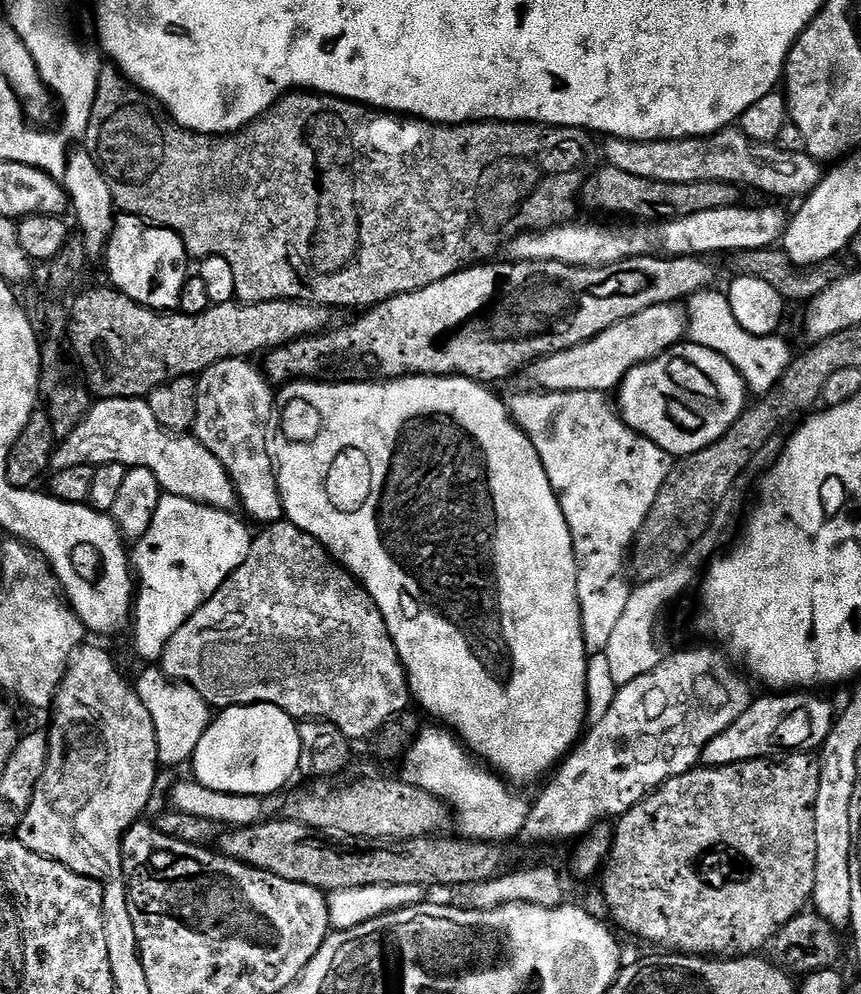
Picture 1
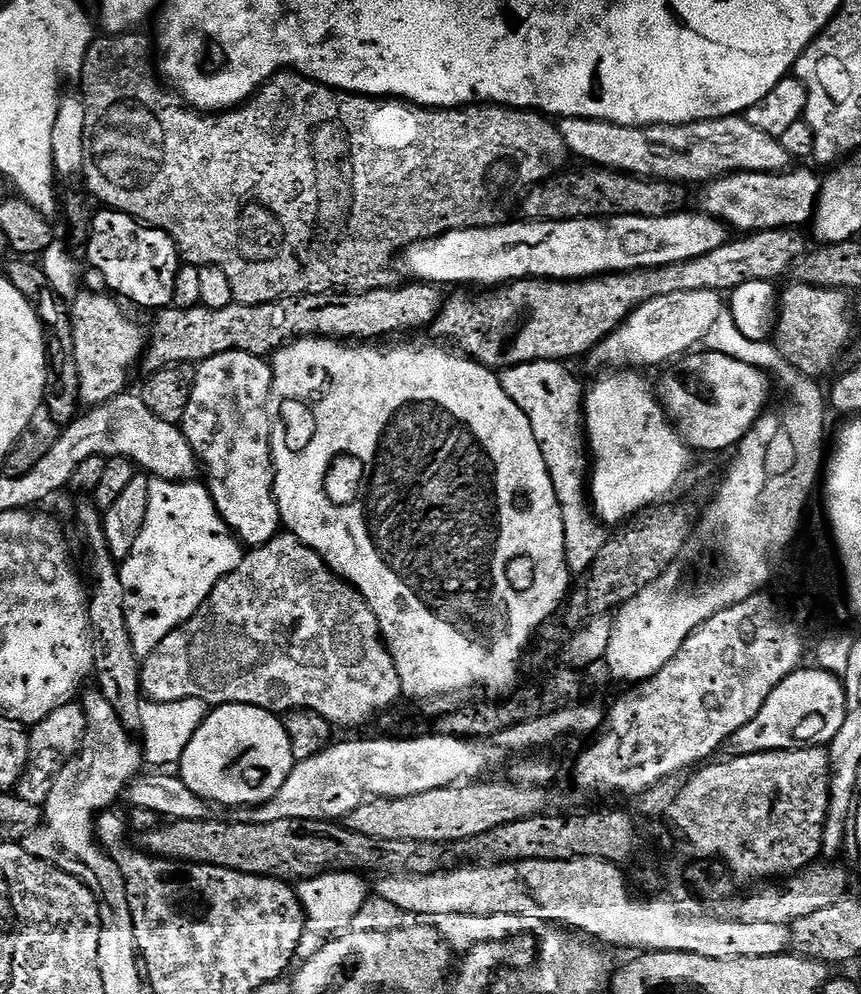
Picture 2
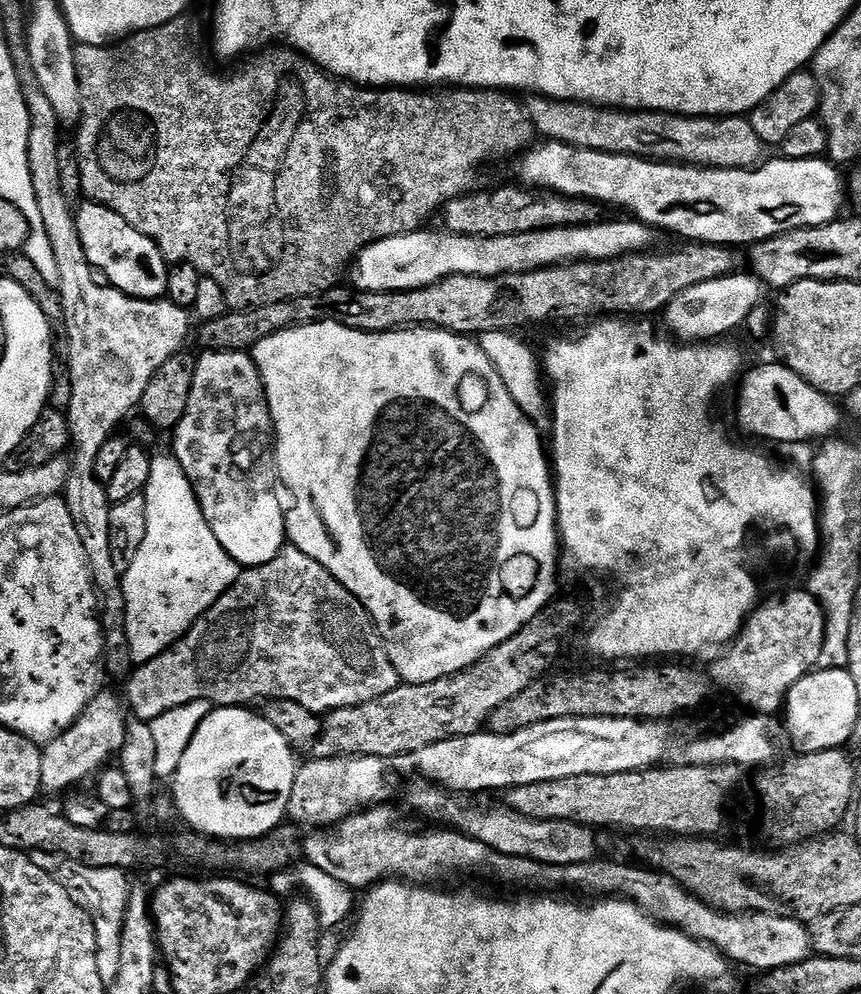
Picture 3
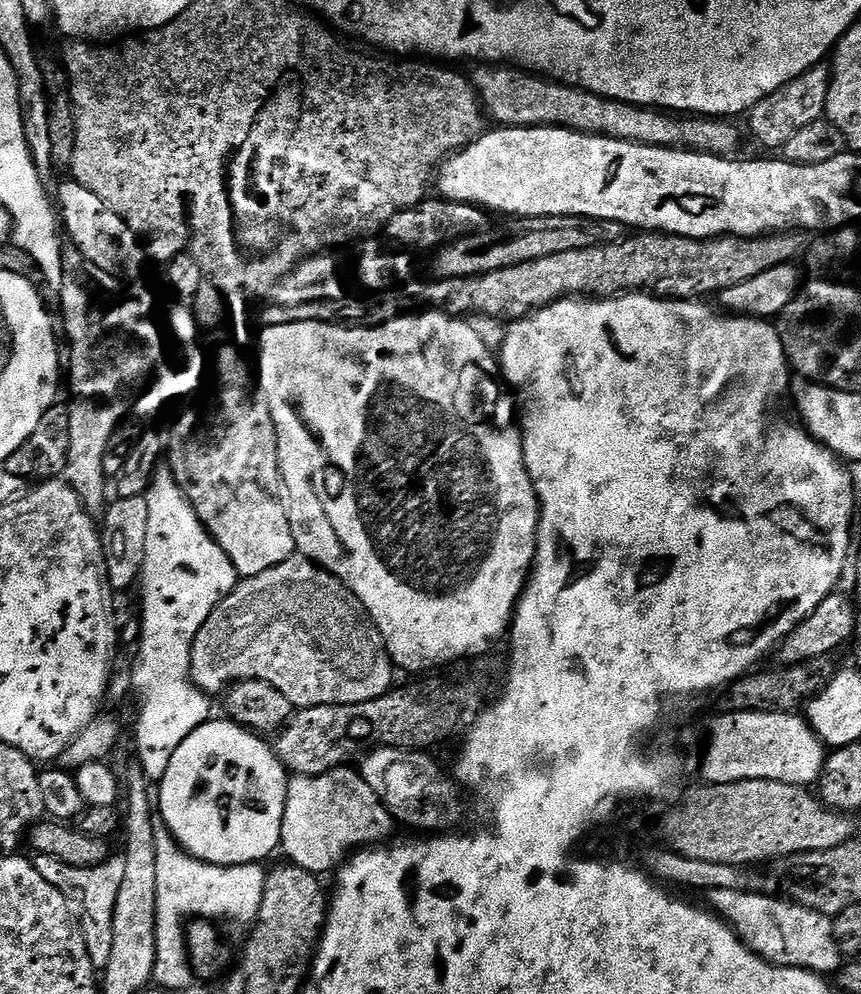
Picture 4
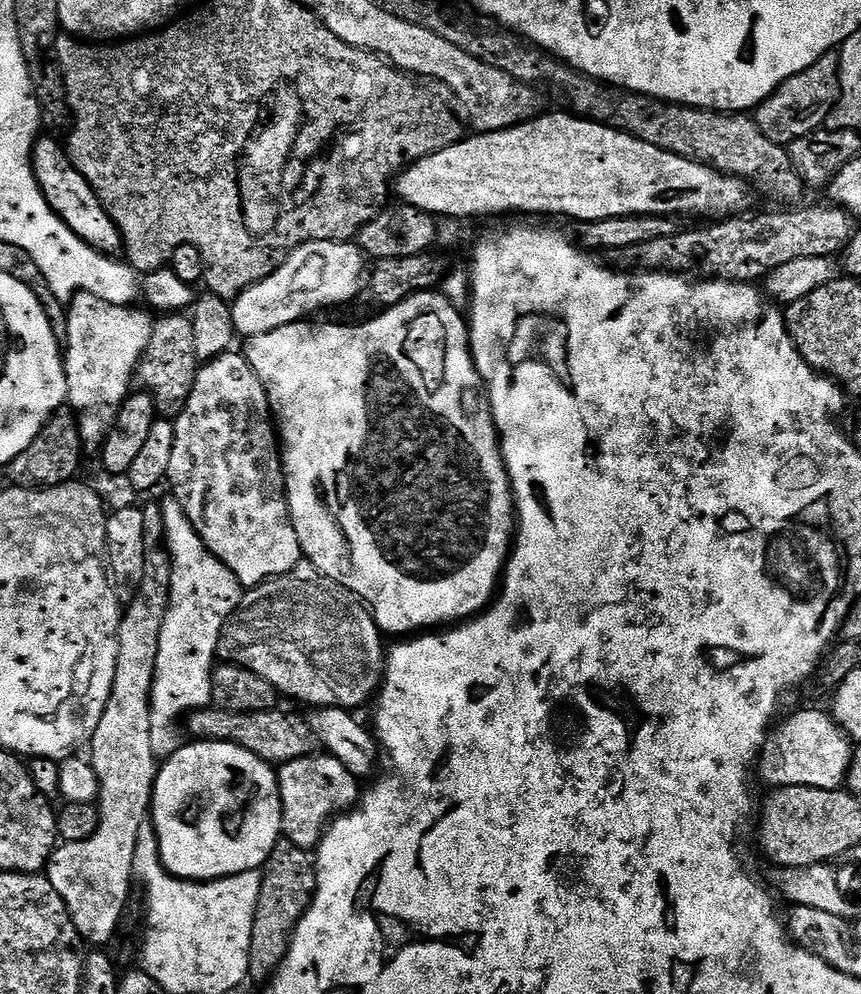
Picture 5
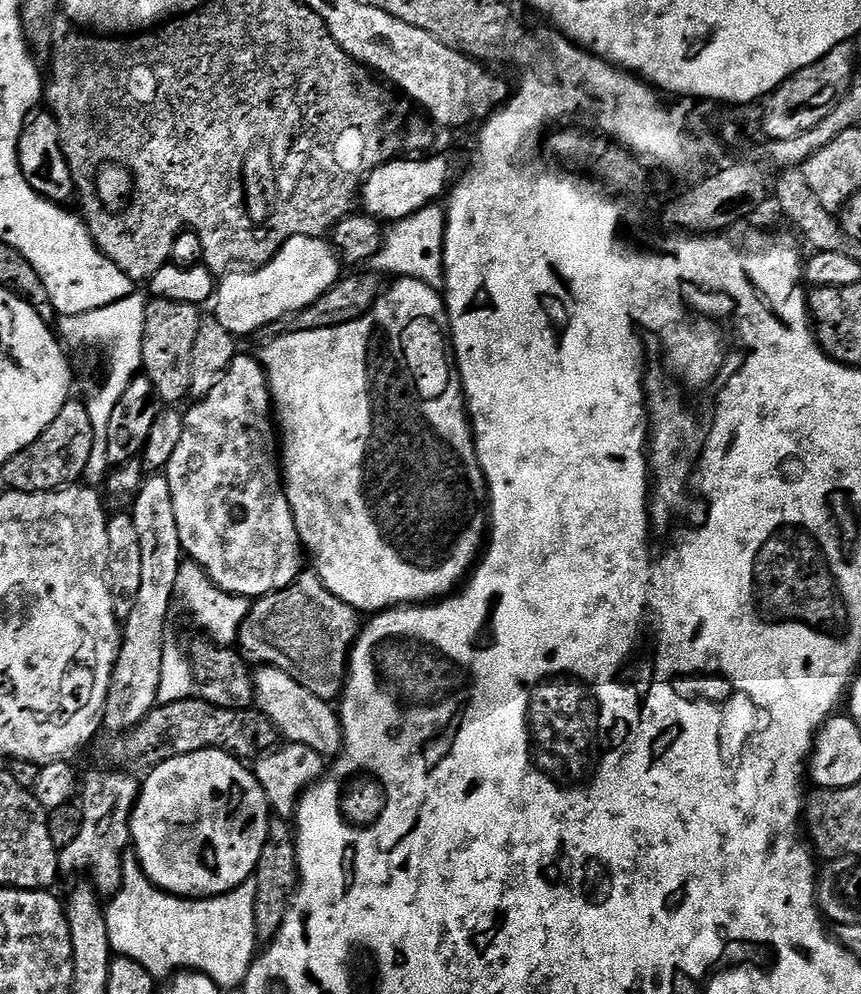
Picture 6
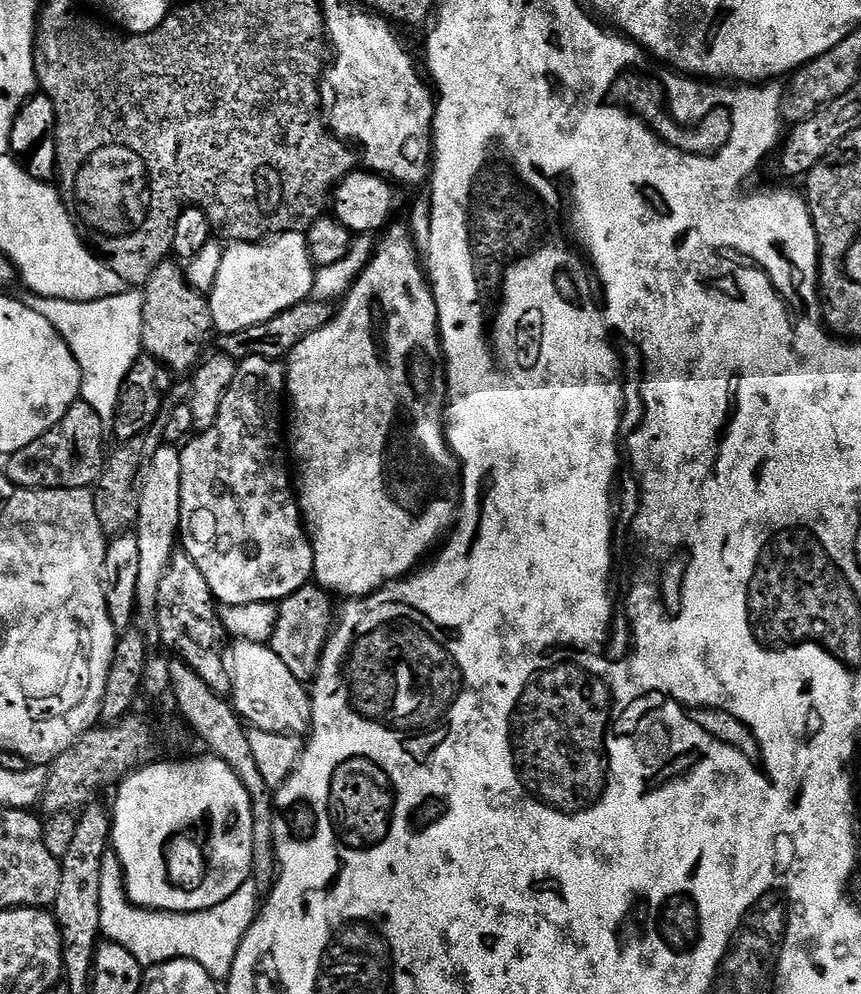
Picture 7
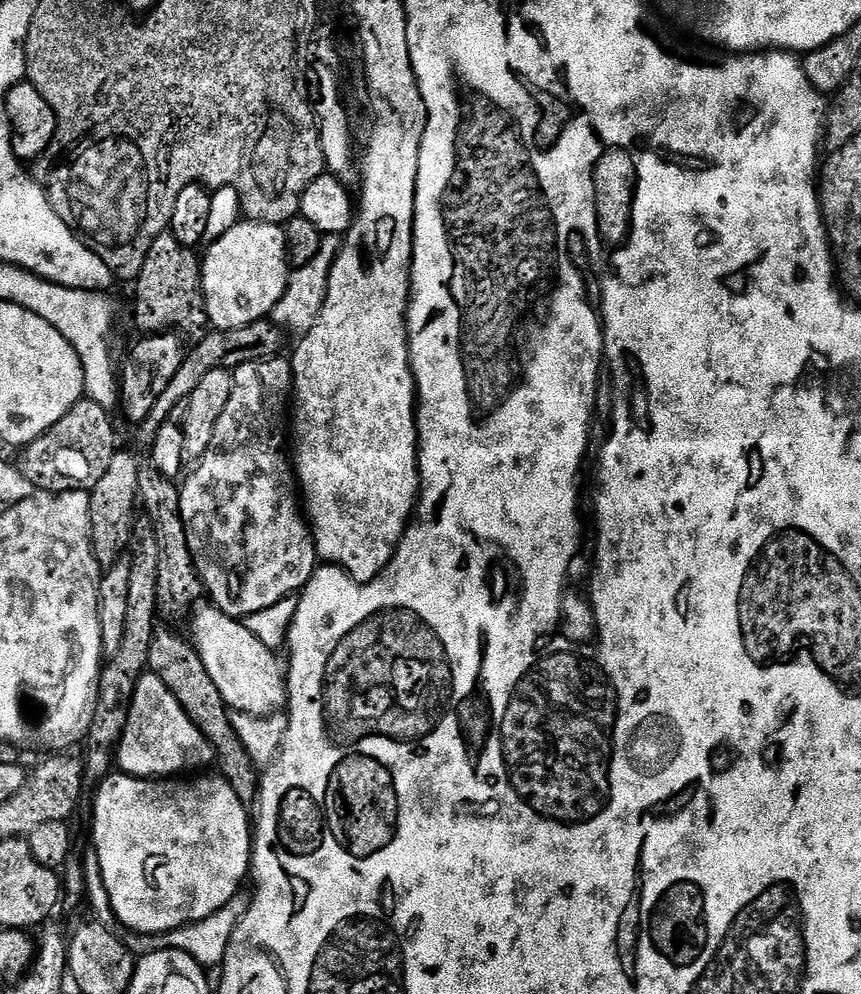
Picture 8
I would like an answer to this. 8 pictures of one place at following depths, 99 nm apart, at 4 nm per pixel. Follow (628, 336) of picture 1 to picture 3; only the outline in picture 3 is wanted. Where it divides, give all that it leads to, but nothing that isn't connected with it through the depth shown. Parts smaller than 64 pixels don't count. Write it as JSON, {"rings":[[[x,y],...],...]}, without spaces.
{"rings":[[[740,270],[710,282],[698,282],[698,286],[682,290],[682,294],[678,294],[678,298],[674,298],[662,313],[662,319],[668,323],[667,331],[684,342],[712,342],[727,337],[724,335],[735,328],[743,329],[749,314],[761,303],[763,296],[760,295],[766,292],[765,285],[761,284],[758,277],[744,272]]]}

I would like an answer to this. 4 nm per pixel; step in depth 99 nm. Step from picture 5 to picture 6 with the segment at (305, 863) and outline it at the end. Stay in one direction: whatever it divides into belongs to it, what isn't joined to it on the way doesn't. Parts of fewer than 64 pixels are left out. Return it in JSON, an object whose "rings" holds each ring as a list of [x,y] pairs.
{"rings":[[[269,819],[266,846],[262,846],[254,879],[257,882],[257,898],[254,902],[256,939],[260,942],[271,942],[284,924],[288,906],[296,895],[300,882],[300,867],[296,861],[296,838],[287,819]]]}

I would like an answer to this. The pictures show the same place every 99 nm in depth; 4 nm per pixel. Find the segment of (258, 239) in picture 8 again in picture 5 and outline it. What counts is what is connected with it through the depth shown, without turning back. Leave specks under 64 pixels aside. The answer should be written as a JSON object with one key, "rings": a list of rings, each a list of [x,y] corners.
{"rings":[[[323,240],[303,244],[289,254],[288,261],[277,272],[231,301],[234,326],[244,338],[278,330],[311,317],[308,315],[319,308],[355,301],[365,280],[366,257],[355,243]]]}

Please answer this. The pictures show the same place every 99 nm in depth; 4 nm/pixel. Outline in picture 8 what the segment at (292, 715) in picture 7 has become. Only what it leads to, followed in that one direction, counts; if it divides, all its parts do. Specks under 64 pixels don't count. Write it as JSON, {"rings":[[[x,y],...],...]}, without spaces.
{"rings":[[[200,606],[191,613],[191,643],[196,645],[196,652],[202,658],[202,666],[206,666],[206,674],[210,674],[214,686],[218,686],[218,694],[222,694],[225,704],[232,712],[245,712],[251,716],[271,716],[285,707],[288,698],[288,681],[285,669],[276,661],[277,653],[268,648],[248,629],[247,623],[235,616],[228,616],[221,608]]]}

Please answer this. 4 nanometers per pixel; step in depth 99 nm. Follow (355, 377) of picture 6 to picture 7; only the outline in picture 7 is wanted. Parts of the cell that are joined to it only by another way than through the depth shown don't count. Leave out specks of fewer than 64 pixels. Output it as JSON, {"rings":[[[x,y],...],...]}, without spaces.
{"rings":[[[390,228],[379,237],[380,245],[378,243],[375,245],[368,264],[361,270],[360,277],[353,281],[351,288],[343,297],[339,305],[341,308],[335,309],[332,321],[322,326],[322,330],[298,342],[296,349],[286,357],[286,396],[290,404],[292,400],[290,456],[294,461],[294,480],[298,485],[300,514],[306,525],[308,538],[312,542],[314,580],[319,587],[332,594],[337,592],[338,595],[344,596],[343,598],[371,596],[378,589],[393,584],[396,580],[403,580],[405,576],[417,571],[425,559],[423,556],[428,551],[431,553],[445,539],[446,534],[452,531],[460,507],[456,455],[452,453],[452,448],[444,436],[446,412],[441,401],[440,404],[436,401],[436,392],[432,389],[432,364],[428,361],[428,352],[434,354],[440,352],[436,304],[433,302],[425,269],[421,261],[420,264],[416,261],[417,245],[409,229]]]}

